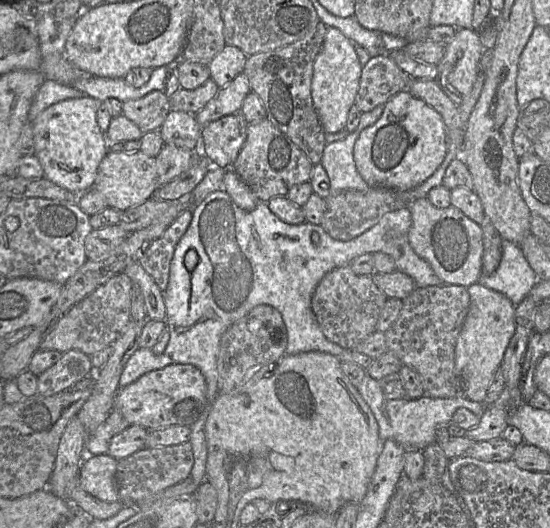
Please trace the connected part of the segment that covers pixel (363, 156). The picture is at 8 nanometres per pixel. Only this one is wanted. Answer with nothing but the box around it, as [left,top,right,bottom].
[355,90,448,190]

